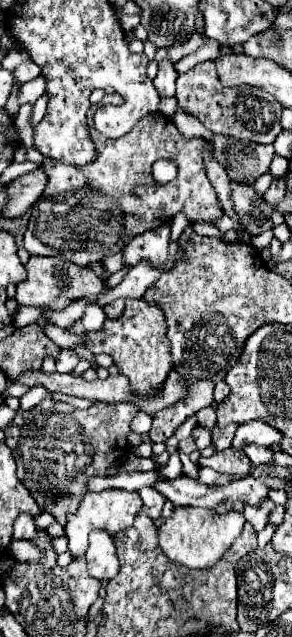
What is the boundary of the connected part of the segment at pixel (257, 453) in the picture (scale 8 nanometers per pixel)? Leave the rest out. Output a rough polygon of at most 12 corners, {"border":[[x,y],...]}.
{"border":[[245,445],[243,453],[253,465],[271,465],[273,451]]}

